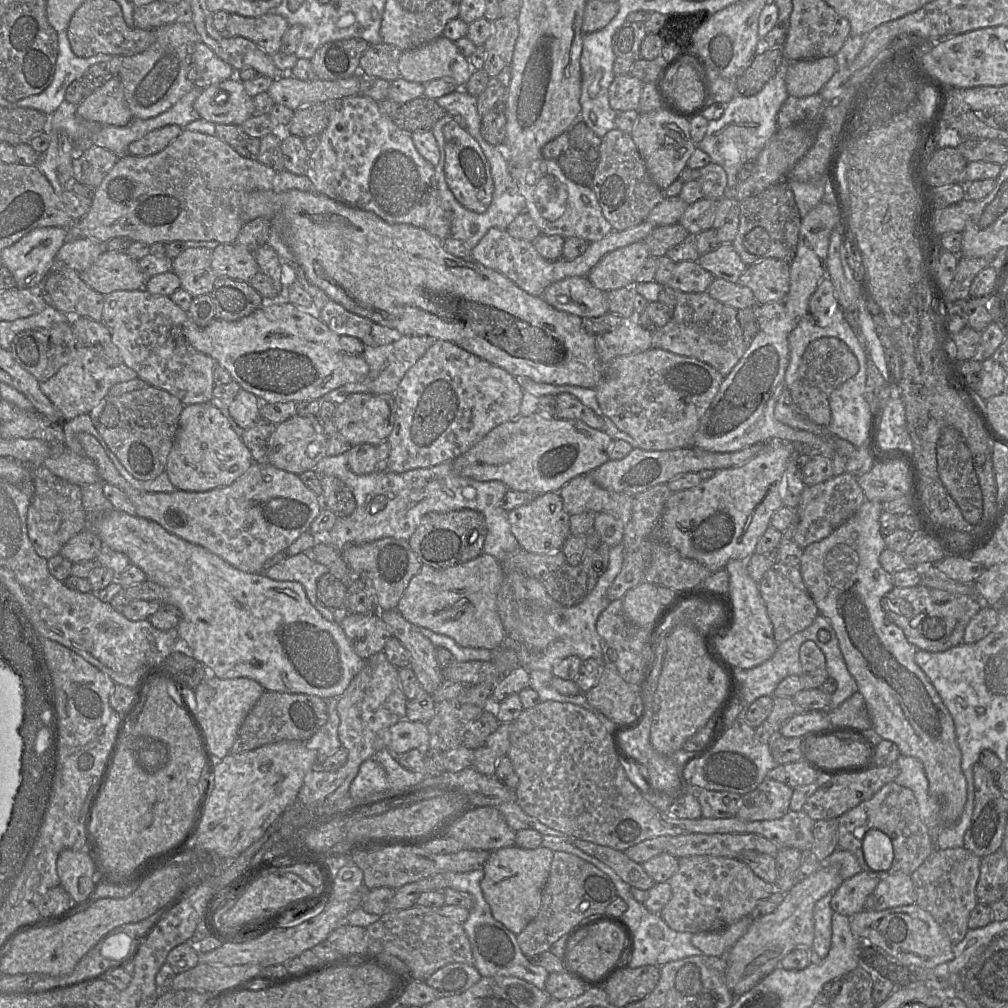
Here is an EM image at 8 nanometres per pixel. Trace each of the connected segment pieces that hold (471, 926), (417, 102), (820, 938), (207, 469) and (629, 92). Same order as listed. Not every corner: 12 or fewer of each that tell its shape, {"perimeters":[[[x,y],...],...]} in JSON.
{"perimeters":[[[483,869],[444,872],[469,893],[462,924],[481,976],[514,976],[544,989],[549,972],[529,962],[516,935],[484,899]],[[424,95],[391,118],[407,133],[428,132],[447,114]],[[831,899],[815,904],[813,950],[824,959],[832,938]],[[210,402],[184,405],[165,469],[178,490],[230,485],[250,450]],[[617,75],[608,89],[616,112],[637,110],[643,83]]]}

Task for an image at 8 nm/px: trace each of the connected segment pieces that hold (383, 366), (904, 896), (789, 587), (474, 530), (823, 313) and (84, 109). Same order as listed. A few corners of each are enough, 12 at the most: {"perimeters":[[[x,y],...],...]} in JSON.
{"perimeters":[[[401,336],[365,346],[367,377],[325,394],[340,404],[352,393],[393,395],[406,372],[437,341]],[[912,877],[880,879],[876,910],[916,903]],[[778,561],[758,585],[782,643],[820,614],[799,567]],[[425,514],[407,541],[420,562],[447,568],[483,553],[483,514]],[[825,276],[809,299],[809,314],[821,327],[832,323],[838,300]],[[118,76],[90,93],[76,113],[96,125],[133,121]]]}

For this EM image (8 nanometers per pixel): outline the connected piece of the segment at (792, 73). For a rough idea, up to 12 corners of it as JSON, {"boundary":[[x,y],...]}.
{"boundary":[[835,57],[791,62],[789,95],[820,92],[838,70]]}

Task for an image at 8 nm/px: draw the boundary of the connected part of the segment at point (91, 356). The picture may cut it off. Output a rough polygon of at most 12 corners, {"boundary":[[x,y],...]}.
{"boundary":[[76,347],[40,390],[62,421],[89,412],[112,386],[137,378]]}

